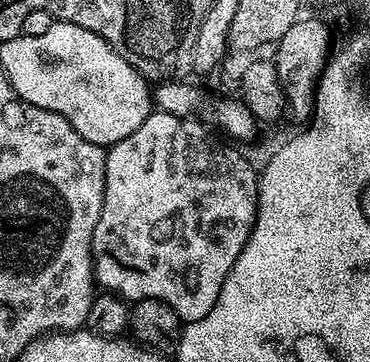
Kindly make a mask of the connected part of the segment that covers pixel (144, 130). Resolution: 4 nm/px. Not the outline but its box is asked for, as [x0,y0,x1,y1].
[92,109,260,323]

